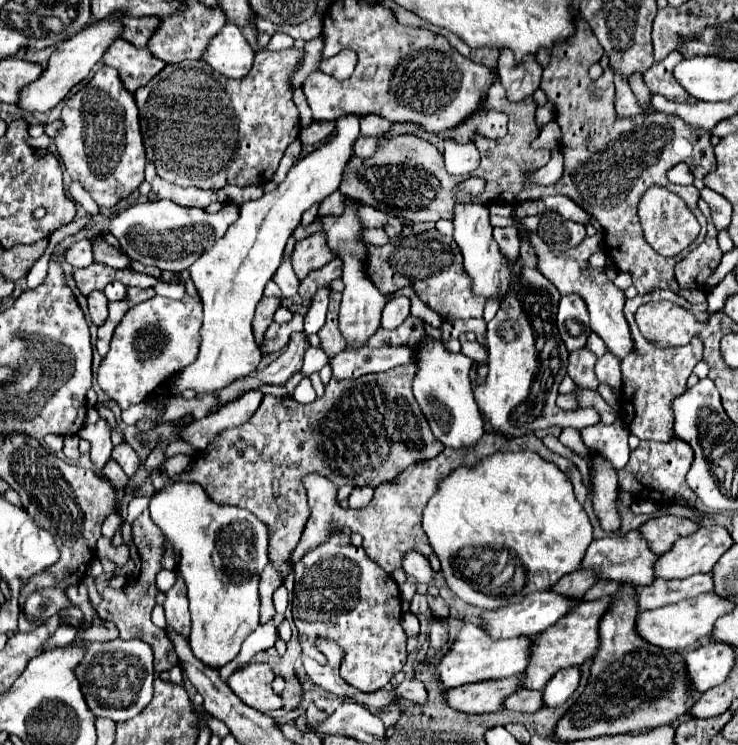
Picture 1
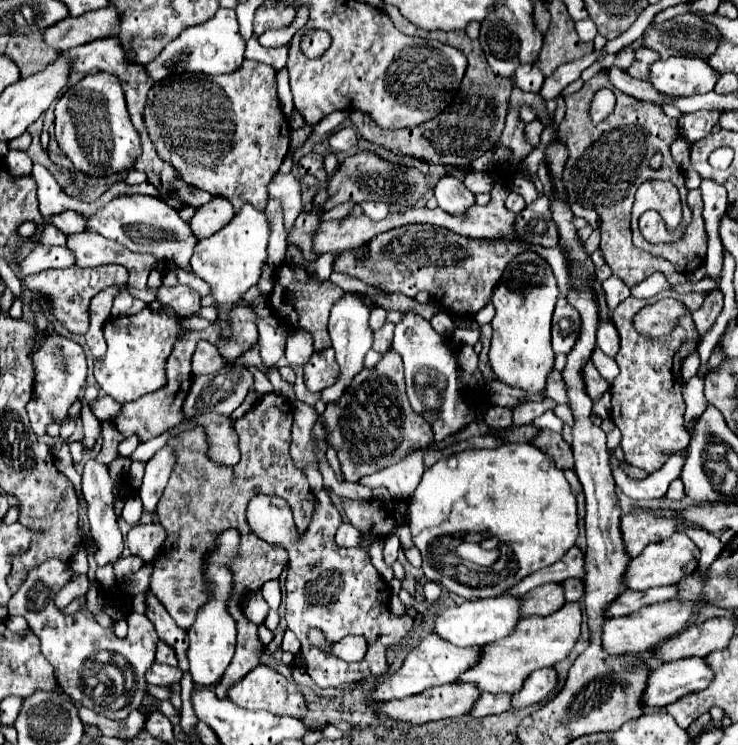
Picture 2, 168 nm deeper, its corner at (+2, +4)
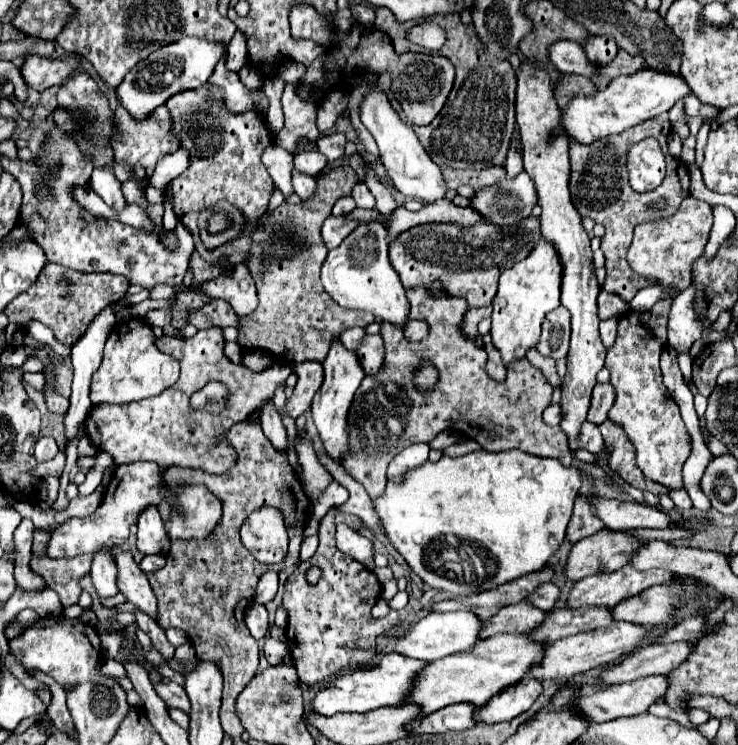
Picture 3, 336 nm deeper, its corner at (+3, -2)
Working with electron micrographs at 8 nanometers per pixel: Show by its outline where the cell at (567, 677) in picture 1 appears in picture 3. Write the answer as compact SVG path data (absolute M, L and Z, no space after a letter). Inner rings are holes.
M525 675L519 683L507 687L505 691L491 697L485 705L477 707L473 713L473 719L477 723L501 723L511 721L517 715L529 711L529 707L535 703L535 699L541 695L541 681Z

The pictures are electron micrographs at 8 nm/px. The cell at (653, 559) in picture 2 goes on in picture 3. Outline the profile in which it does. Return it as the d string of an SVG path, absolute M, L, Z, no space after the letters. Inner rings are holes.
M629 565L605 573L605 575L593 575L577 581L569 595L567 595L567 607L579 609L579 607L613 607L625 597L639 595L641 591L665 583L673 577L673 573L665 569L653 569L653 571L637 571Z

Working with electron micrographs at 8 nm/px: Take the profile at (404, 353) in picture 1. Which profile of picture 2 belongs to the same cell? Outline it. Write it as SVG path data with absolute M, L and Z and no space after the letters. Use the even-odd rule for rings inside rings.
M324 349L312 355L312 359L304 365L304 381L310 391L322 391L338 381L338 363L334 357L334 349Z

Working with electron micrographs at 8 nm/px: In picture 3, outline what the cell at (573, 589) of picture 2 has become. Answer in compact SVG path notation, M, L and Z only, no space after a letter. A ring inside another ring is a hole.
M541 583L539 589L533 591L533 595L529 595L525 599L529 605L533 603L533 607L541 609L541 611L549 611L557 605L559 601L559 589L553 583Z

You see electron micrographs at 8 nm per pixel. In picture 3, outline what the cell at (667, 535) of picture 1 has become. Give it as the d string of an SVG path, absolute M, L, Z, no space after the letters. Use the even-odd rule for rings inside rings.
M603 531L593 537L585 537L573 545L565 561L563 575L571 581L579 581L597 573L613 573L621 565L627 565L629 551L637 547L637 543L641 541L621 531Z

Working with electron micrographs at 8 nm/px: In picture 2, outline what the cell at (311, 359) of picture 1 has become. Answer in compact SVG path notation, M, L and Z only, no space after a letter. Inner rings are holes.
M296 329L288 335L288 343L286 343L286 359L290 365L300 365L304 367L304 363L308 363L314 355L314 339L308 331L304 329Z

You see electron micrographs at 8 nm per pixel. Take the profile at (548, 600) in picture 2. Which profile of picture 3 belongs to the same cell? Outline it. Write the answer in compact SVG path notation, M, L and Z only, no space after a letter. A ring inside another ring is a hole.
M521 601L515 605L503 607L501 611L497 611L497 615L493 615L489 621L485 621L481 625L479 639L487 639L497 633L527 633L533 627L537 627L537 623L541 623L541 619L545 619L545 611L535 609L529 603Z

